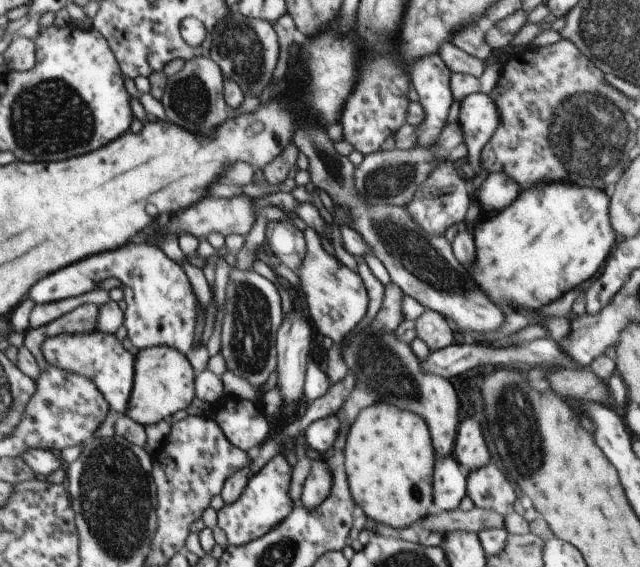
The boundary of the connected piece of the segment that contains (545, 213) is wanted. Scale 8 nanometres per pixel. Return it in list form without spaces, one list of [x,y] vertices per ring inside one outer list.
[[[553,182],[553,184],[545,184],[545,186],[535,186],[535,188],[527,188],[527,190],[521,190],[519,197],[515,198],[506,208],[503,208],[501,212],[497,213],[497,216],[489,218],[485,223],[477,224],[474,228],[472,235],[474,236],[474,244],[476,249],[475,264],[468,268],[469,272],[473,276],[477,286],[483,288],[483,292],[489,296],[489,300],[495,300],[495,304],[505,310],[541,310],[541,306],[547,306],[551,302],[556,302],[562,298],[566,292],[577,288],[577,286],[587,282],[593,275],[605,264],[607,258],[611,255],[616,247],[615,242],[615,230],[611,227],[610,220],[610,198],[606,192],[601,192],[601,189],[587,185],[579,186],[567,186],[567,184],[561,184],[561,182]]]

